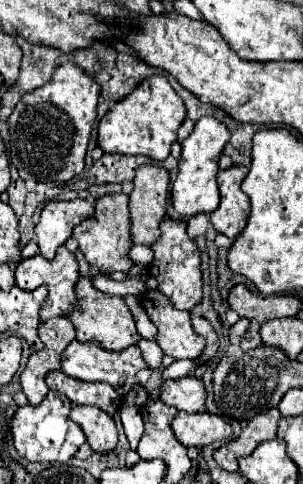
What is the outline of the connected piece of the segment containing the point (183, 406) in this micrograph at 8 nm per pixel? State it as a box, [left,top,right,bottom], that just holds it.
[160,376,206,414]

